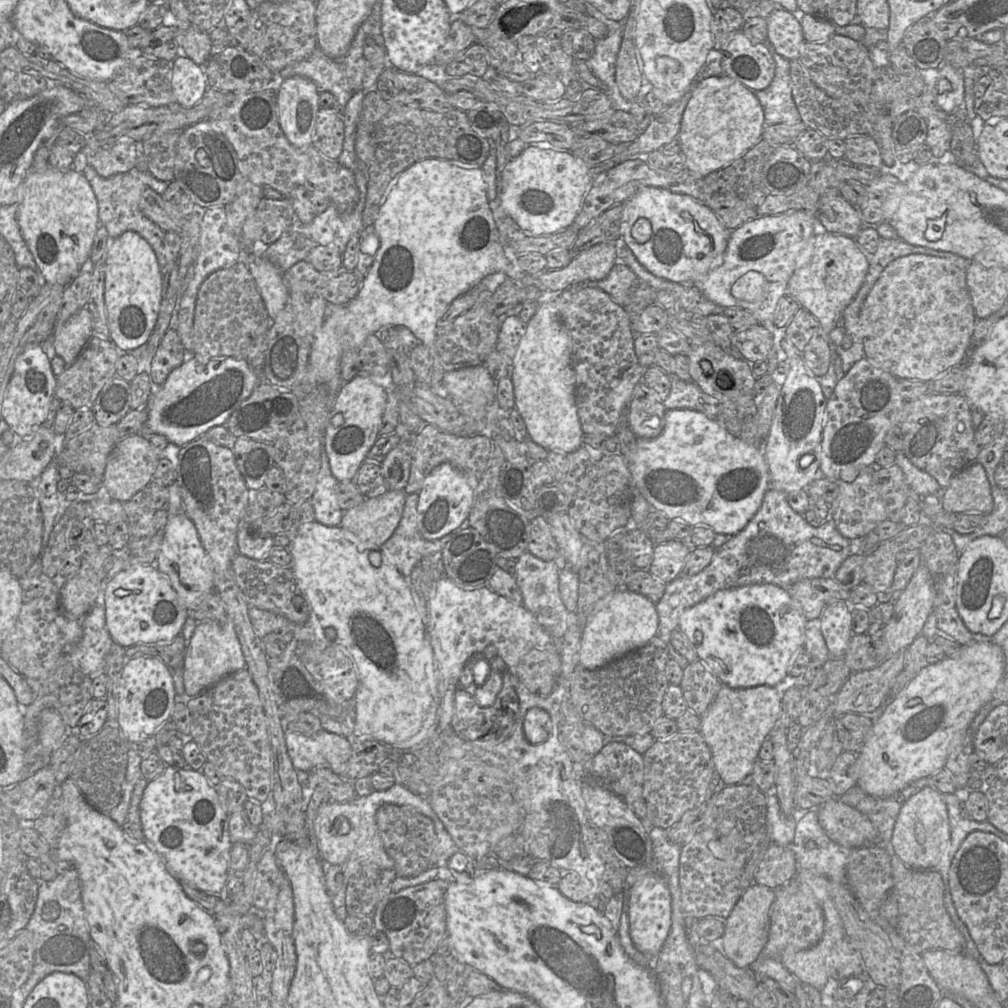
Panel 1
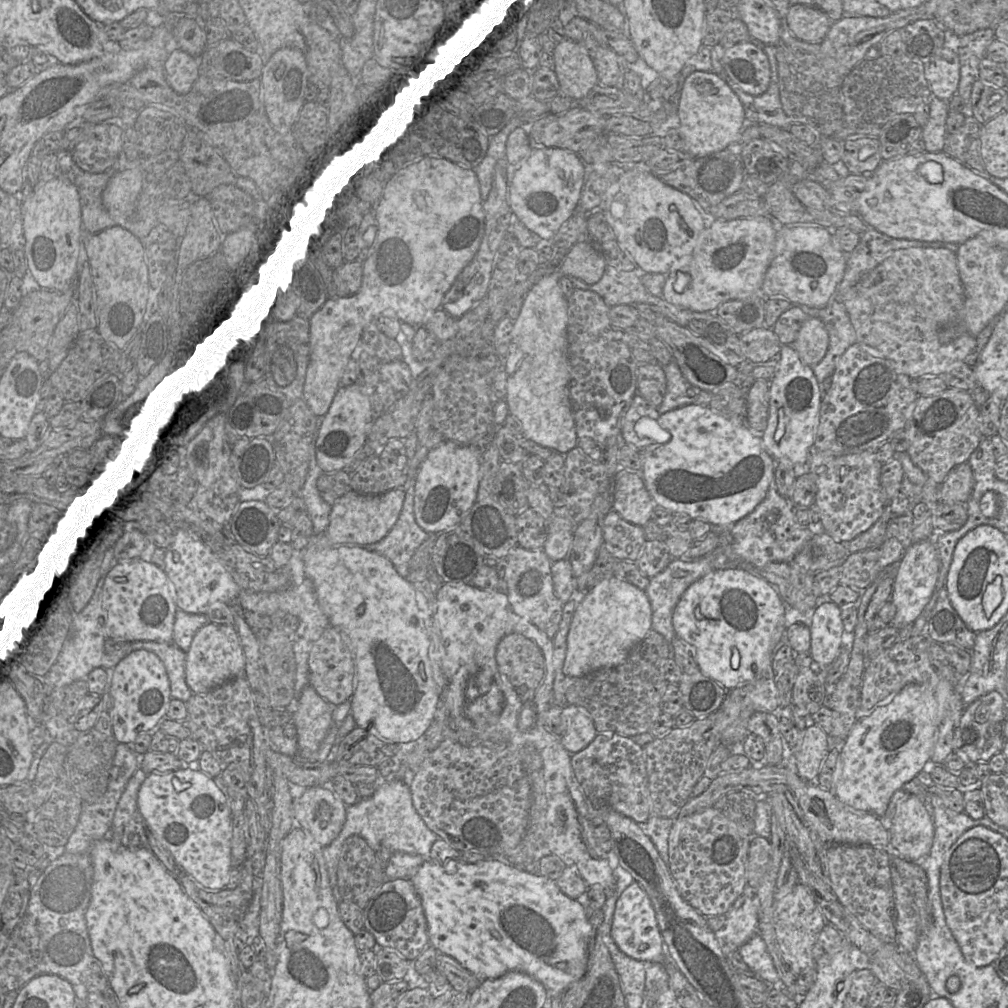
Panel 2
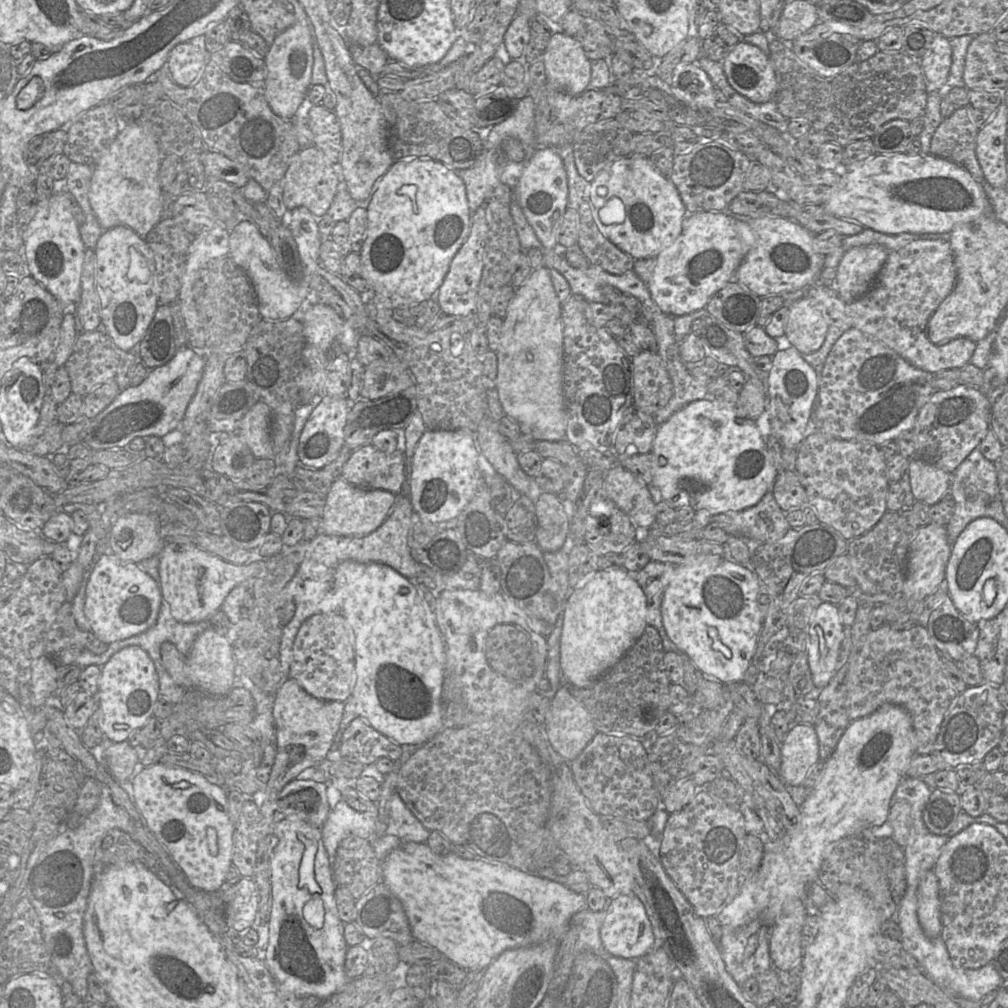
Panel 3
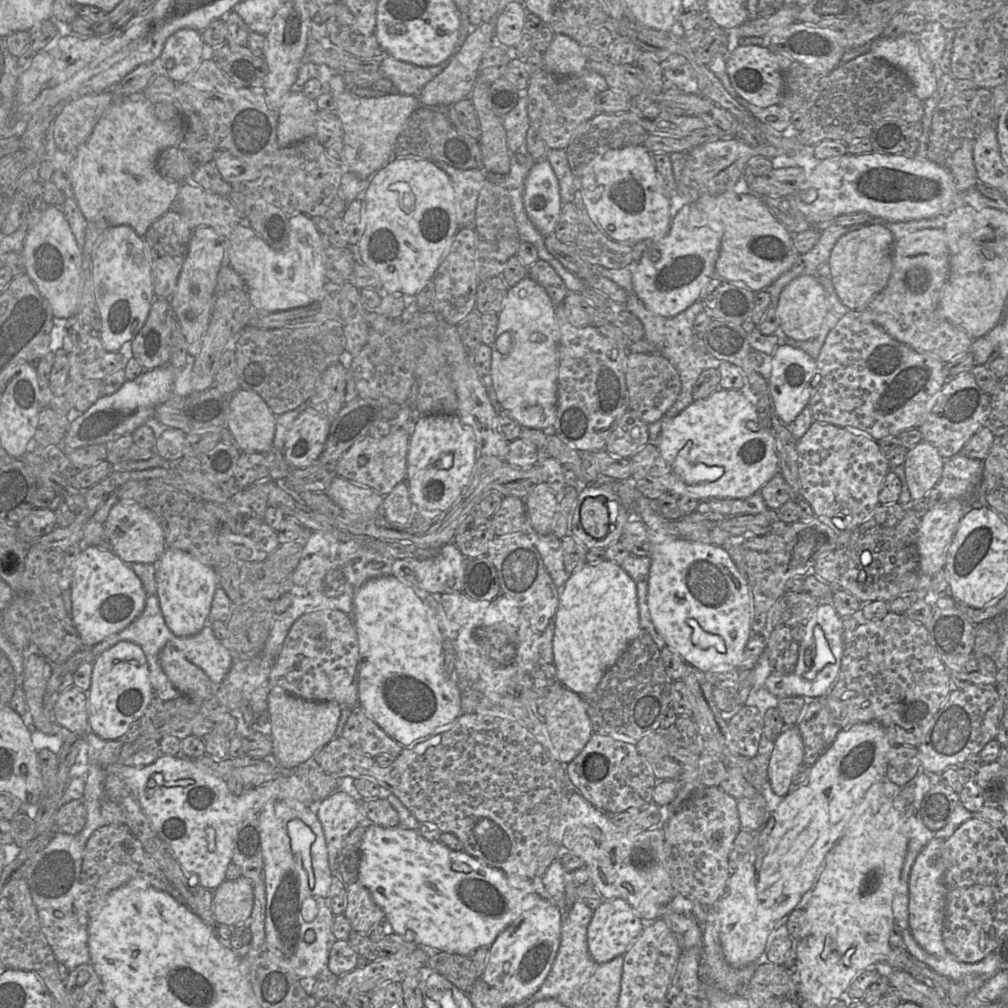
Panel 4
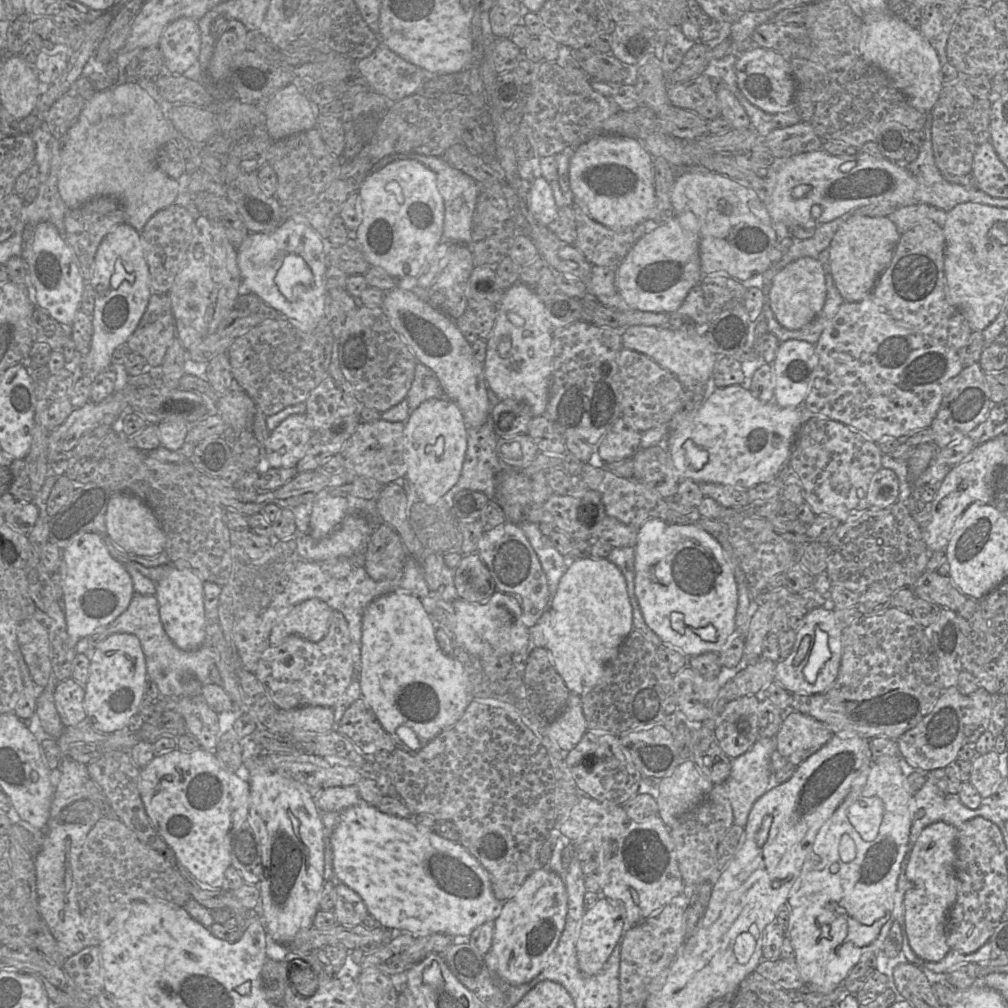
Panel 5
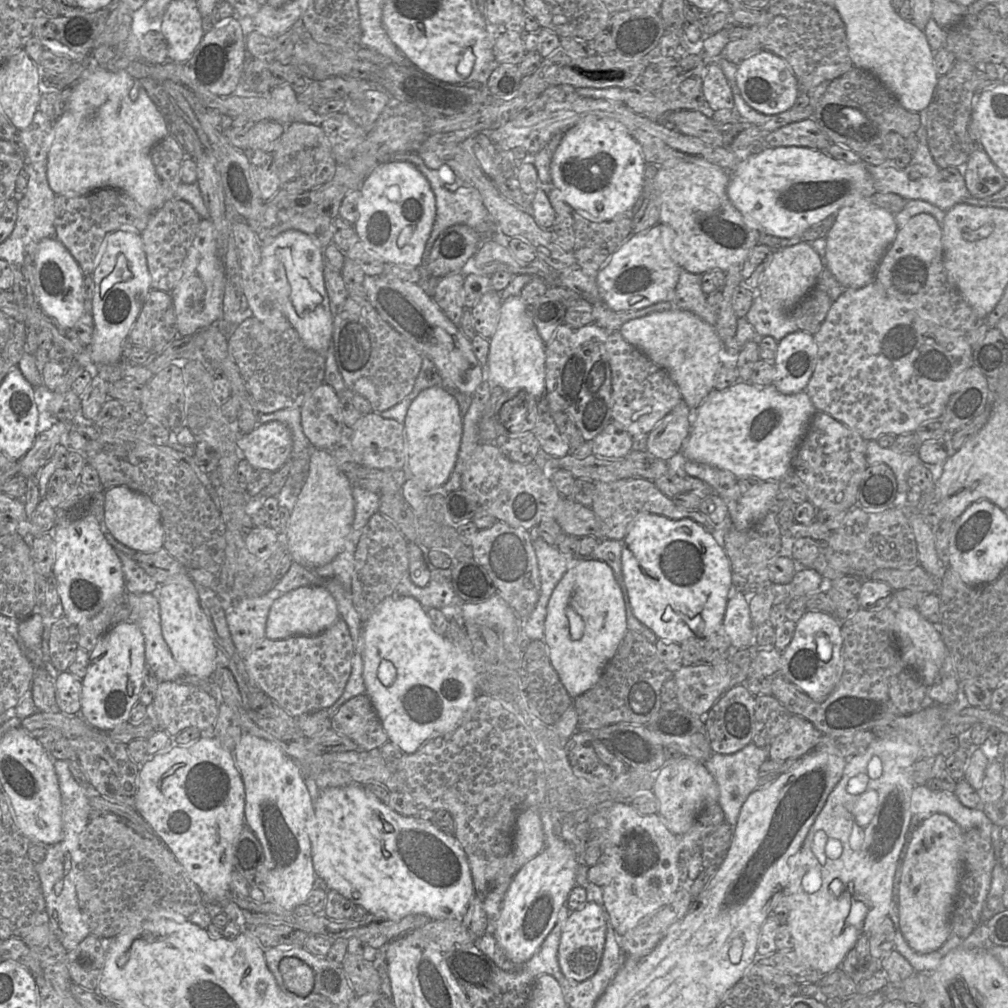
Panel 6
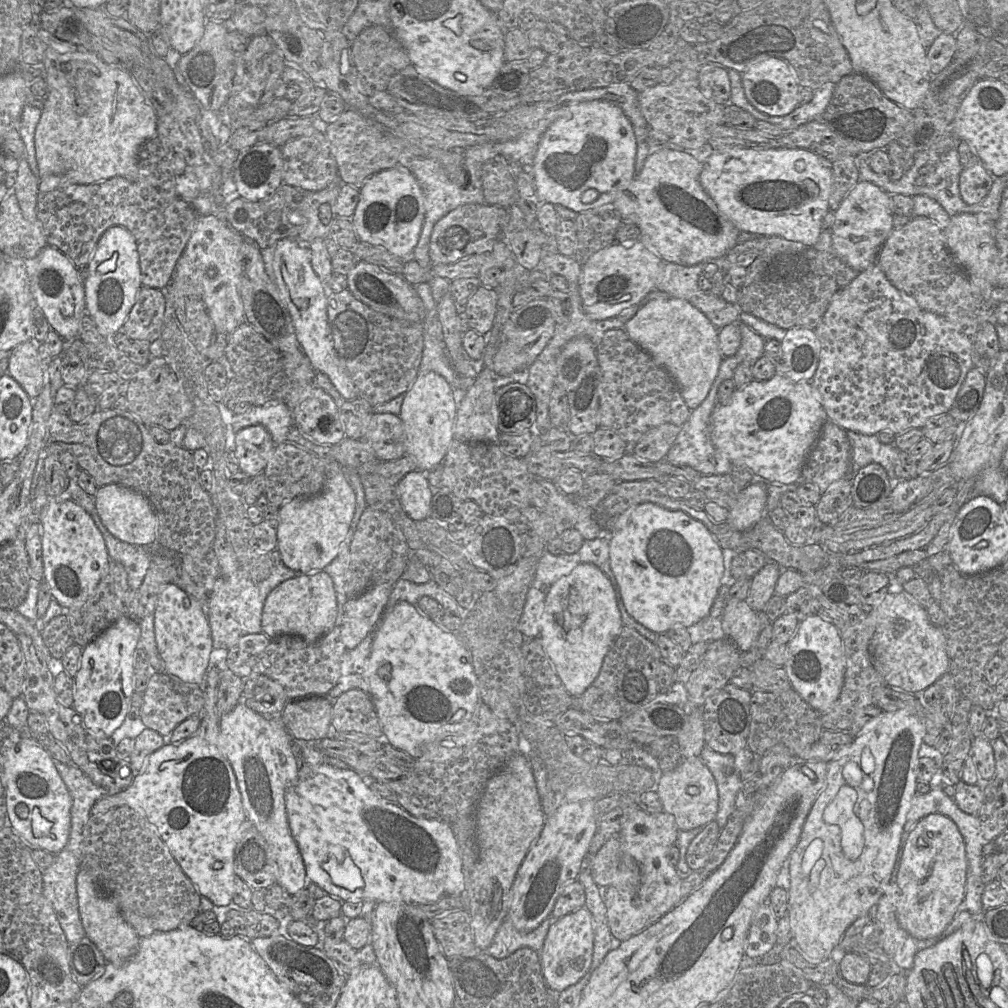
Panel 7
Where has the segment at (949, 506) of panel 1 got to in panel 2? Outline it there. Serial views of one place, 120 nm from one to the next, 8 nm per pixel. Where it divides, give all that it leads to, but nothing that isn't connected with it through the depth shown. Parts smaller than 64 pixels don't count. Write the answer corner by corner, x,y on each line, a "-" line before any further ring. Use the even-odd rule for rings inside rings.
968,462
954,467
940,485
940,503
966,503
974,485
974,477

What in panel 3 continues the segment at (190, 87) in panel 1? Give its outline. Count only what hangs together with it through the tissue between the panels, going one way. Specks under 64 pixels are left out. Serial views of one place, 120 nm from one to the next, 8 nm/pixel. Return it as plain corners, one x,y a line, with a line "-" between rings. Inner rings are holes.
203,36
176,45
168,57
171,79
181,87
192,86
200,77
209,56

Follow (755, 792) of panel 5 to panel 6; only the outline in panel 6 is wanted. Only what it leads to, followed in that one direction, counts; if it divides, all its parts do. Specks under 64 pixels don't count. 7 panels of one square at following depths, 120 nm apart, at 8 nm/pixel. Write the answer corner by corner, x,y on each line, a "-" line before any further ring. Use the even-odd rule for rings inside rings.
751,742
743,749
733,754
713,752
704,763
717,783
719,789
718,803
724,812
725,822
728,824
734,826
737,823
743,803
746,801
747,797
757,789
759,768
767,759
769,759
768,748
757,747

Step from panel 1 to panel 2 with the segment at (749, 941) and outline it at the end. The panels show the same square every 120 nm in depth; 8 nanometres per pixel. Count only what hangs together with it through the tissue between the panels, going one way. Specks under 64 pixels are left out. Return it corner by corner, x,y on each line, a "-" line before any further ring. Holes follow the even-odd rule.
757,889
755,898
749,898
742,895
735,901
730,910
725,914
726,922
724,928
716,933
724,954
731,953
739,949
743,944
748,942
754,935
759,933
759,919
758,919
759,900
757,897

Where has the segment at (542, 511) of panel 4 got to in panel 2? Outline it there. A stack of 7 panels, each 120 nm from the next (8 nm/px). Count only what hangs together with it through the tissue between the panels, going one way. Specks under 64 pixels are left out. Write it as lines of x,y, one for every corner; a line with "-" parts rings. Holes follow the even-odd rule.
565,506
554,508
547,521
547,538
542,548
551,562
569,559
575,527
576,524

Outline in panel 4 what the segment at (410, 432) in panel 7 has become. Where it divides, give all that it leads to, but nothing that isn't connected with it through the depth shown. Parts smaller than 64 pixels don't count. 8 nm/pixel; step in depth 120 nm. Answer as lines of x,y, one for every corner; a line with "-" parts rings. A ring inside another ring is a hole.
457,414
423,415
415,422
408,445
406,482
412,503
424,510
448,511
469,485
478,458
472,428
465,424

